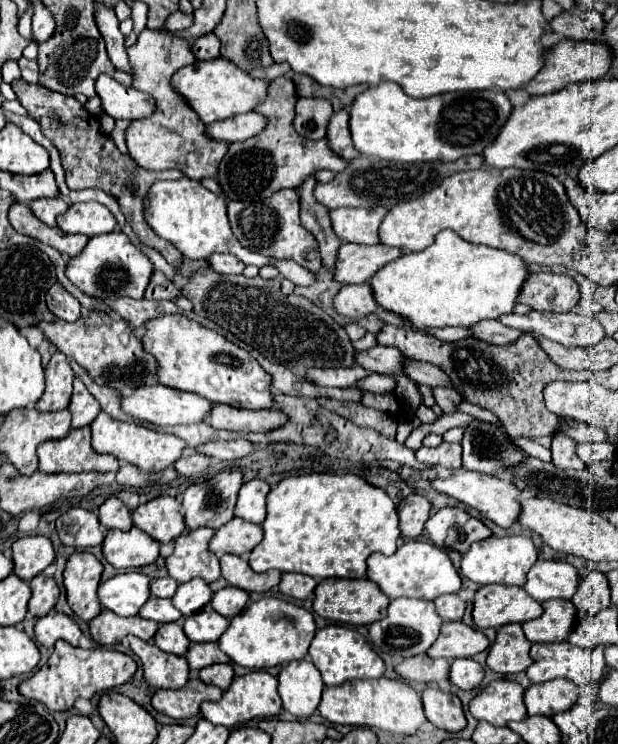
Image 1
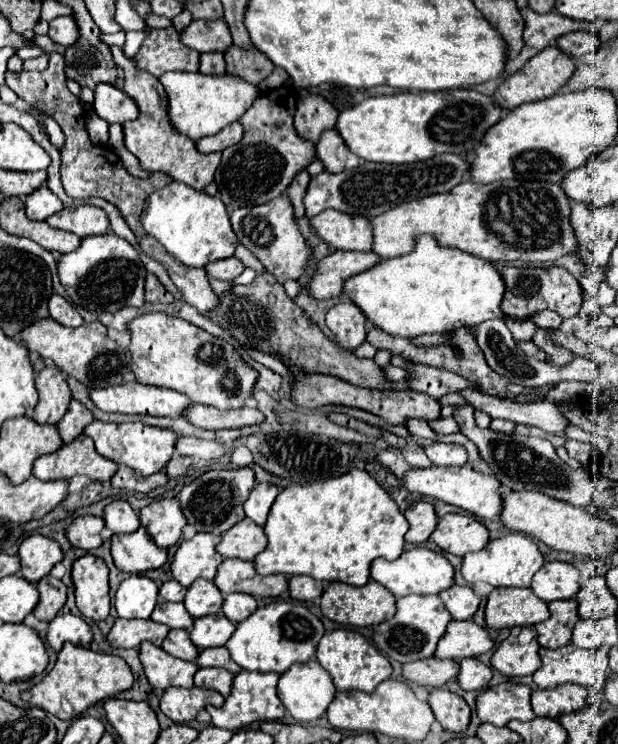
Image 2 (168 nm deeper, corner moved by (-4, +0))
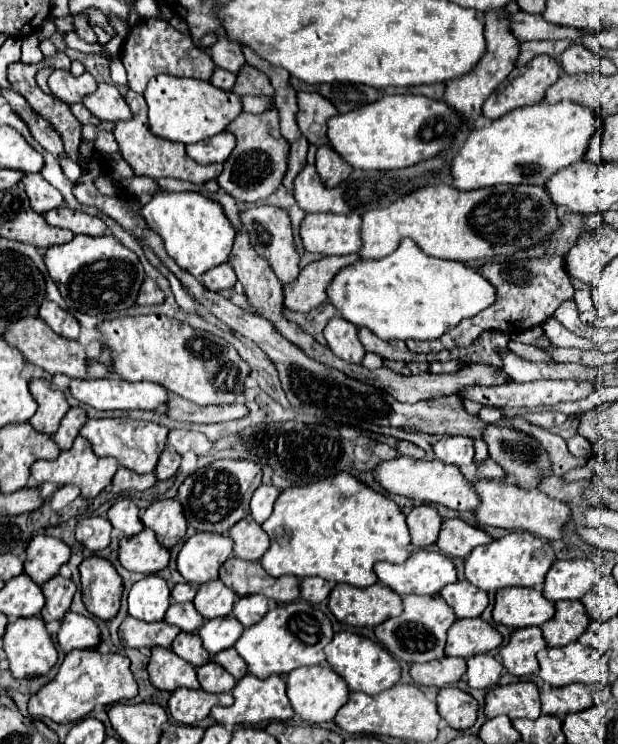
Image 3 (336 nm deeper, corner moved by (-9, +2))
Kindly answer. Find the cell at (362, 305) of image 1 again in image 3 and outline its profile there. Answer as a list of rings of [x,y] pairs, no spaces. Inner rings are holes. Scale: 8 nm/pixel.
[[[337,315],[327,323],[323,335],[325,335],[327,347],[337,357],[341,357],[349,363],[357,363],[357,365],[363,361],[365,349],[361,347],[359,339],[357,339],[357,327],[353,323],[349,323]]]

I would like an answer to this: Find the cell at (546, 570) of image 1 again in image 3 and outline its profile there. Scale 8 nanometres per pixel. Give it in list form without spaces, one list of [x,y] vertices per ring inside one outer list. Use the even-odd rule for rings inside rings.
[[[589,559],[555,561],[543,583],[543,597],[551,603],[581,599],[595,583],[595,565]]]

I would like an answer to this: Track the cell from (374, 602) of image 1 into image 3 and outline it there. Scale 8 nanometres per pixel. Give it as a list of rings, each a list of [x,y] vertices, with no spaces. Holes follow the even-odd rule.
[[[339,583],[329,595],[329,611],[345,625],[375,627],[383,621],[401,615],[401,597],[387,585],[375,583],[371,587],[351,587]]]

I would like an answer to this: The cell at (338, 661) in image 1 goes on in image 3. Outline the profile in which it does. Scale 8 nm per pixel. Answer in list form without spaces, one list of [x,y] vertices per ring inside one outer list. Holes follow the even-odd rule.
[[[349,631],[335,633],[333,641],[325,647],[325,655],[327,655],[327,663],[331,665],[331,669],[345,679],[345,683],[349,685],[351,691],[377,695],[385,689],[393,687],[401,679],[401,665],[397,659],[393,659],[389,655],[387,649],[383,649],[379,643],[375,643],[367,637],[361,637],[361,635],[349,633]]]

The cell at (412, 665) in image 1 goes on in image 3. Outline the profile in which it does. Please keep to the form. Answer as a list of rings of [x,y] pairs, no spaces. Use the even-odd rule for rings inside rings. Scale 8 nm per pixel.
[[[443,657],[437,661],[429,661],[429,663],[417,663],[411,667],[411,677],[417,685],[423,687],[445,687],[451,683],[457,683],[463,673],[465,673],[467,665],[461,657]]]

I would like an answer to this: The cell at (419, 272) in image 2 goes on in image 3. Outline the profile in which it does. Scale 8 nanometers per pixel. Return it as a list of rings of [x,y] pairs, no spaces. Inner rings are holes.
[[[403,239],[399,247],[383,259],[359,259],[357,263],[341,269],[337,277],[329,283],[327,301],[339,311],[339,315],[351,321],[355,327],[365,327],[373,335],[391,341],[391,339],[437,339],[447,329],[455,327],[467,317],[475,317],[479,311],[487,309],[495,301],[495,287],[485,281],[475,269],[465,267],[457,261],[445,261],[425,255],[413,239]]]

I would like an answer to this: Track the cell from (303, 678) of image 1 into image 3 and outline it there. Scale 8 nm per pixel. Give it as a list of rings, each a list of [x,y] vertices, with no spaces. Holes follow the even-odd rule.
[[[321,663],[315,667],[299,667],[293,673],[289,673],[287,697],[291,701],[293,711],[303,721],[315,725],[315,723],[323,723],[323,721],[331,721],[337,715],[337,711],[345,705],[345,701],[349,697],[349,687],[345,685],[345,681],[341,681],[341,677],[337,677],[337,673],[333,673],[333,669],[329,669],[327,663]]]

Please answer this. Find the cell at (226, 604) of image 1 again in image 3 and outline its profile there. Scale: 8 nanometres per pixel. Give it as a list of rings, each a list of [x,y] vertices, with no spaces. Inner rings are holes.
[[[261,595],[241,597],[233,607],[233,617],[243,627],[251,627],[253,623],[261,621],[265,613],[267,613],[267,597],[261,597]]]

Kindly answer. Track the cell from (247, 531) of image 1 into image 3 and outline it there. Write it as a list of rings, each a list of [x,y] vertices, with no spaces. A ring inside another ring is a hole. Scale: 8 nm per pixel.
[[[249,515],[241,519],[233,529],[229,531],[231,539],[235,541],[233,545],[233,555],[237,559],[261,559],[263,553],[269,549],[269,537],[261,529],[261,525]]]

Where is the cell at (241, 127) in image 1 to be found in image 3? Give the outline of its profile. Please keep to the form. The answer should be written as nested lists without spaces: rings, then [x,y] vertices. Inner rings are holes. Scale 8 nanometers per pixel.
[[[223,131],[217,137],[211,137],[209,141],[199,141],[197,145],[187,145],[185,149],[193,161],[209,165],[209,163],[225,163],[229,159],[229,153],[233,151],[233,145],[235,137]]]

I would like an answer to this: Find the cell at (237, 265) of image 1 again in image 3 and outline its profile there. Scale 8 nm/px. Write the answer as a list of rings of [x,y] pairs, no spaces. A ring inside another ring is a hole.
[[[227,263],[217,265],[217,267],[213,267],[213,269],[209,269],[207,273],[201,275],[201,283],[209,291],[215,291],[215,293],[231,289],[235,285],[235,281],[237,281],[237,275],[233,273],[233,269]]]

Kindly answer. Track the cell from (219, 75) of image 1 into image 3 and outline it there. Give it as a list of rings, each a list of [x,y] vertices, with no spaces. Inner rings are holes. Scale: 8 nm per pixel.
[[[157,75],[153,77],[153,81],[149,81],[143,97],[149,107],[151,133],[161,139],[179,141],[185,145],[221,133],[241,113],[241,99],[235,93],[217,89],[209,81],[201,79]]]

